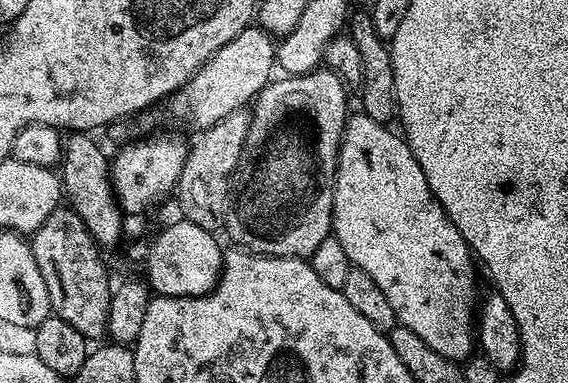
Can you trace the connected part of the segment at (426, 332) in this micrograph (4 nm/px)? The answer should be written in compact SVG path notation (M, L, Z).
M365 111L357 112L347 116L338 148L332 235L340 239L351 266L368 271L376 287L384 291L388 303L392 303L397 324L408 327L432 351L438 351L448 360L465 362L476 345L476 306L480 301L478 273L474 270L470 244L456 231L446 218L444 207L432 195L428 179L424 179L424 171L416 163L405 136L394 134L390 127L372 119Z

